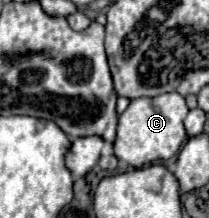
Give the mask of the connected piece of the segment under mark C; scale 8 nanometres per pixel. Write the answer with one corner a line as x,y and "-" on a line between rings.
170,92
158,98
132,100
126,112
118,118
118,136
114,142
116,158
128,162
132,168
142,168
146,164
172,158
186,142
186,130
182,124
186,114
188,106
178,92

